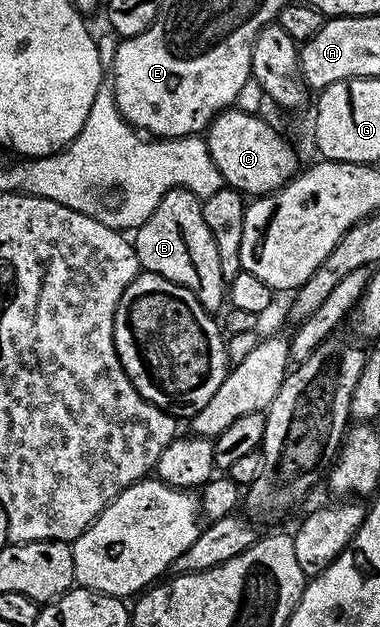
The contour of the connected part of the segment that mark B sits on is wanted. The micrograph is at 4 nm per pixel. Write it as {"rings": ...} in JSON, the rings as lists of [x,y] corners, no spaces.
{"rings":[[[185,188],[169,191],[169,195],[157,203],[157,211],[145,219],[141,228],[134,230],[133,244],[139,264],[146,272],[178,281],[185,288],[195,283],[191,281],[211,281],[211,301],[206,302],[208,312],[218,314],[218,309],[225,305],[221,259],[217,259],[217,243],[203,218],[203,202],[198,195]]]}

